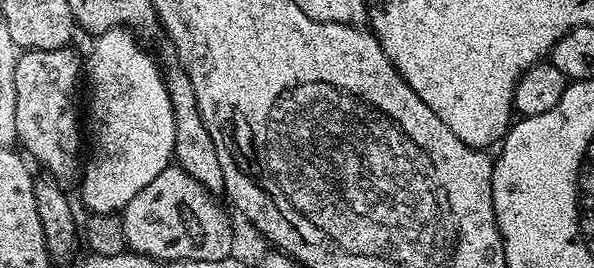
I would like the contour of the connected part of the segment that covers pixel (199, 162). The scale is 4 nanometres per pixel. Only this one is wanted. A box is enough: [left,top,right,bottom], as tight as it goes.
[159,45,224,193]

